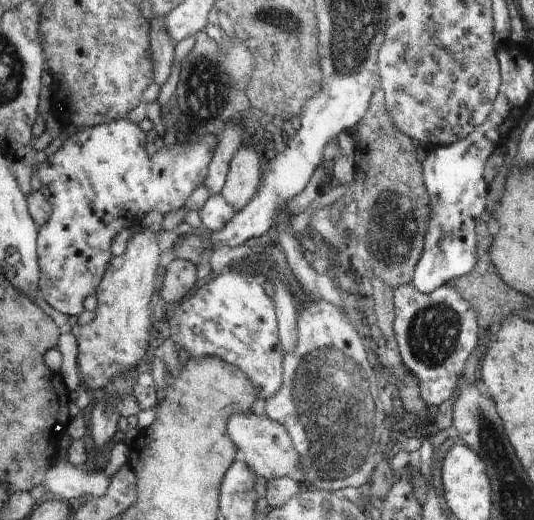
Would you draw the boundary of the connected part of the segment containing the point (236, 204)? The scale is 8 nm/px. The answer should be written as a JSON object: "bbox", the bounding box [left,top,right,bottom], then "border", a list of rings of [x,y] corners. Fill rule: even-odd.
{"bbox":[221,146,260,212],"border":[[[243,146],[232,159],[221,195],[235,212],[241,211],[256,198],[260,179],[258,155]]]}

